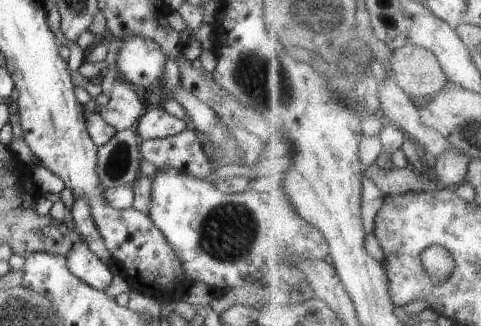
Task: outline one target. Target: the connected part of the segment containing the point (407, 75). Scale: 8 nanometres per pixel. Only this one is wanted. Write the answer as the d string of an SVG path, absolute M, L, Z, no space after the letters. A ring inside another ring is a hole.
M421 45L397 49L391 58L393 78L413 97L437 95L450 86L437 53Z

